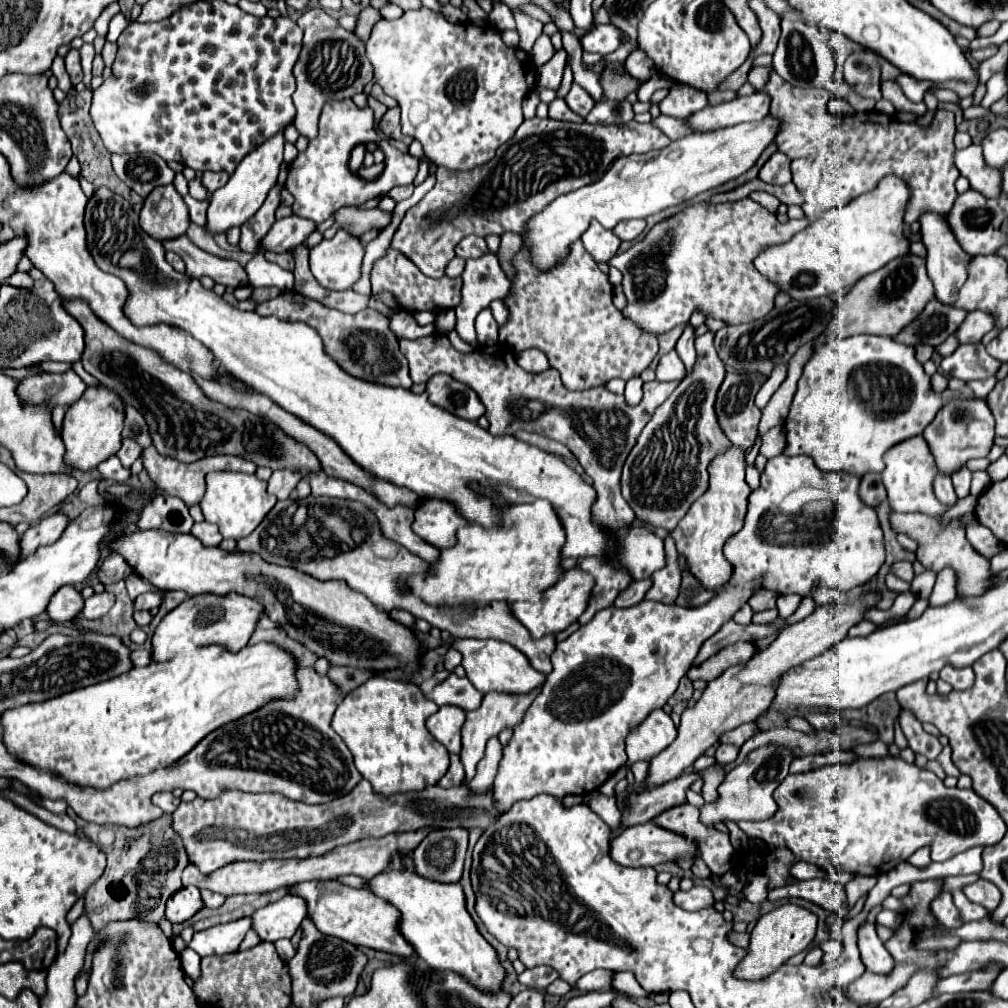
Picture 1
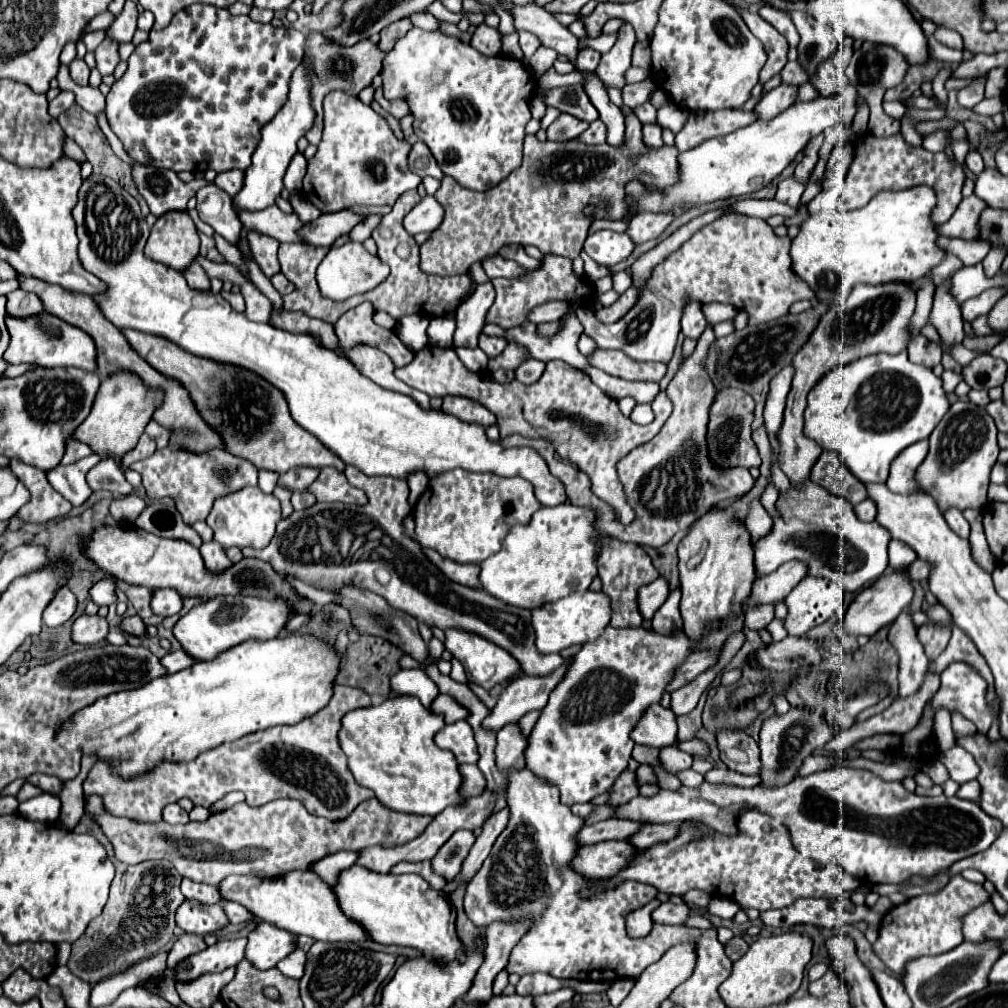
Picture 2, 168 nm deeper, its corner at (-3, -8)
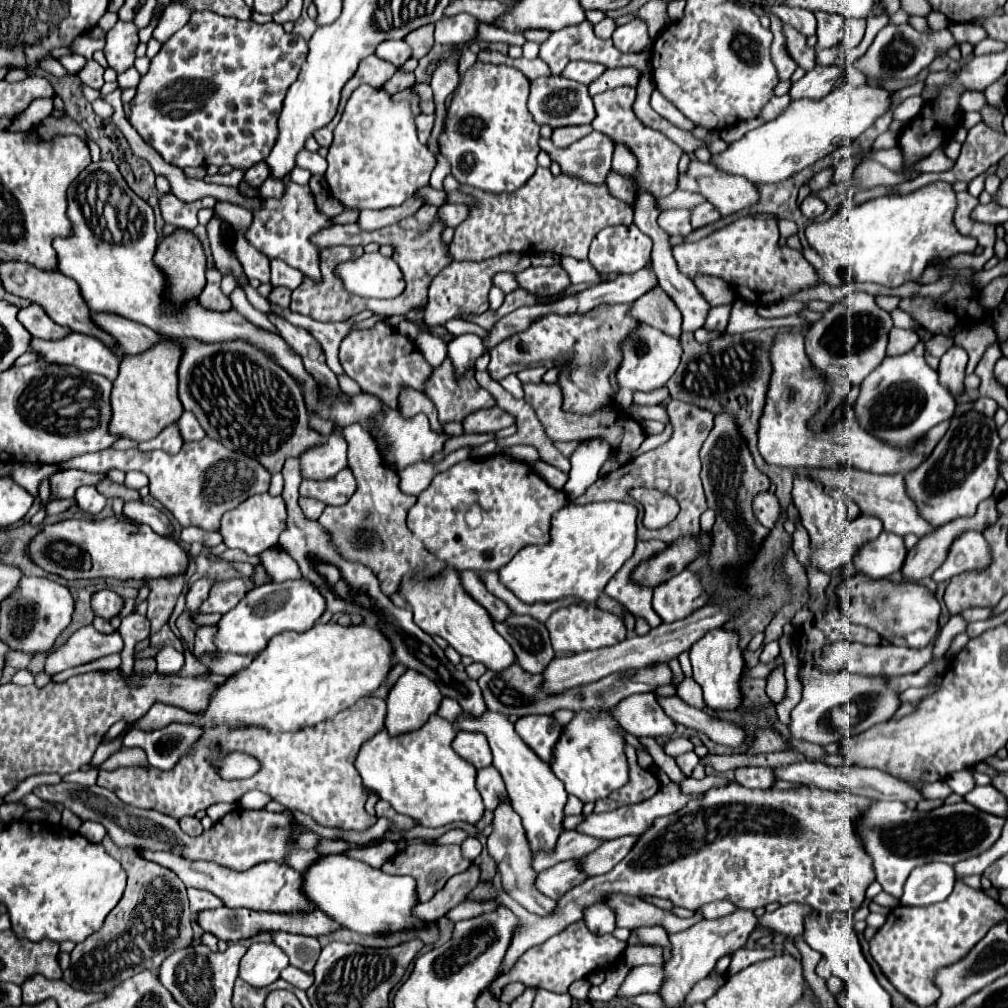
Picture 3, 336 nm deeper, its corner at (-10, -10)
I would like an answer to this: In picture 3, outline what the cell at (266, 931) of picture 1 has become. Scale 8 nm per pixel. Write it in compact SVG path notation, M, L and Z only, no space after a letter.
M252 944L240 962L240 978L254 986L264 988L280 978L280 972L288 966L288 956L276 944Z

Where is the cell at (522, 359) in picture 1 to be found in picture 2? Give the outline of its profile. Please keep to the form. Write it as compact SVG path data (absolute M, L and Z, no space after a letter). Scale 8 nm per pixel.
M527 358L517 370L515 370L515 378L523 384L533 384L535 380L541 378L541 374L545 372L545 362L535 360L535 358Z

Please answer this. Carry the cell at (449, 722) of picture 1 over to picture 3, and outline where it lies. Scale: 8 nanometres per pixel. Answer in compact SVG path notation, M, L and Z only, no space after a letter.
M458 730L458 736L454 740L454 750L464 758L468 760L470 764L474 764L478 770L480 768L486 768L492 764L492 754L490 754L490 746L484 738L484 734L480 732L460 732Z

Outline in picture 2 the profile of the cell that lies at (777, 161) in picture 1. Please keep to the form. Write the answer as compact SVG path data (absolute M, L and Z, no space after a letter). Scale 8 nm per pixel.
M789 176L789 178L785 178L785 180L781 180L781 182L777 184L775 200L785 202L785 204L789 204L789 206L797 206L803 190L805 190L805 186L803 186L795 176Z

